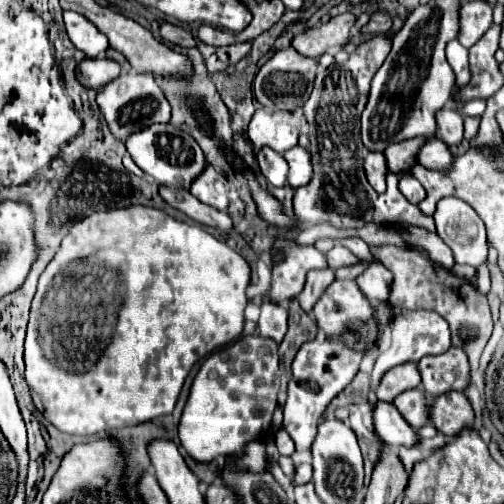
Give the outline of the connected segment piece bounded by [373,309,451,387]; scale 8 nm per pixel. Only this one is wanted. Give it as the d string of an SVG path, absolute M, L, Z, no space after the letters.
M401 311L395 319L393 319L393 327L391 327L391 345L377 357L375 369L373 369L373 387L379 383L379 377L383 377L385 371L389 371L395 365L407 363L407 361L419 361L425 355L439 355L445 353L451 347L449 341L449 325L447 321L437 315L435 311Z

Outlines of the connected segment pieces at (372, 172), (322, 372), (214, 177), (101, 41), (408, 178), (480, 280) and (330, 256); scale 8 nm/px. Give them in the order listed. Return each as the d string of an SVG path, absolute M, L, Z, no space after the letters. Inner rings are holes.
M369 151L365 157L365 173L369 179L369 185L377 193L385 193L385 175L387 175L387 165L385 157L379 151Z
M325 339L323 343L303 343L301 345L301 349L297 351L293 365L291 365L293 377L289 381L287 401L283 407L283 429L291 435L291 439L295 441L295 447L299 451L311 447L325 407L331 403L333 397L337 397L353 381L363 357L373 353L379 347L379 343L381 343L381 339L367 345L363 351L349 349L341 339Z
M207 165L191 183L189 189L199 201L215 207L215 209L227 209L227 191L229 191L229 181L227 177L217 171L213 165Z
M65 11L63 17L65 17L67 35L79 51L83 51L91 59L105 55L105 51L109 49L109 41L91 21L87 21L85 17L79 17L79 13L71 13L71 11Z
M403 175L399 179L399 189L407 197L407 201L411 201L413 205L417 205L419 201L423 201L423 197L425 197L423 185L413 175Z
M483 263L483 265L477 267L477 289L481 293L487 293L489 285L491 285L489 283L489 269L487 269L487 263Z
M335 245L329 253L325 253L325 257L327 257L327 265L333 267L333 269L343 267L343 265L351 265L351 263L357 261L357 257L349 249L345 249L341 245Z

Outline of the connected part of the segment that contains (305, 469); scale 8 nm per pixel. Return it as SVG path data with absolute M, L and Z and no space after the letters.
M303 463L303 465L297 465L297 471L295 471L295 477L293 477L293 485L303 485L303 483L309 483L311 481L311 465L309 463Z

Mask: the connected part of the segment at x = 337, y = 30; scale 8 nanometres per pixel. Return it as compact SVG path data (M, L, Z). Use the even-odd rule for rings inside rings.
M343 13L333 17L327 23L321 23L321 27L309 27L303 33L297 33L291 41L291 47L307 57L321 57L325 51L333 47L341 47L349 41L349 29L355 23L355 17L351 13Z

